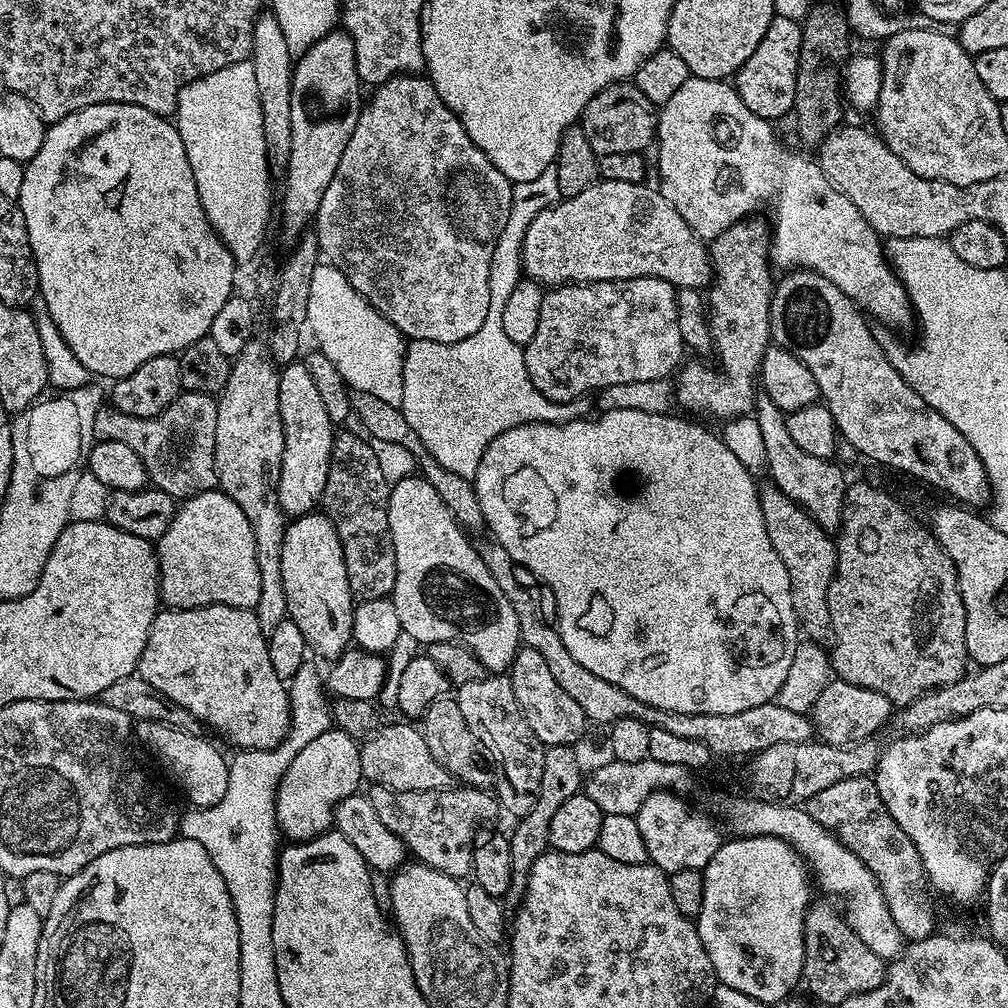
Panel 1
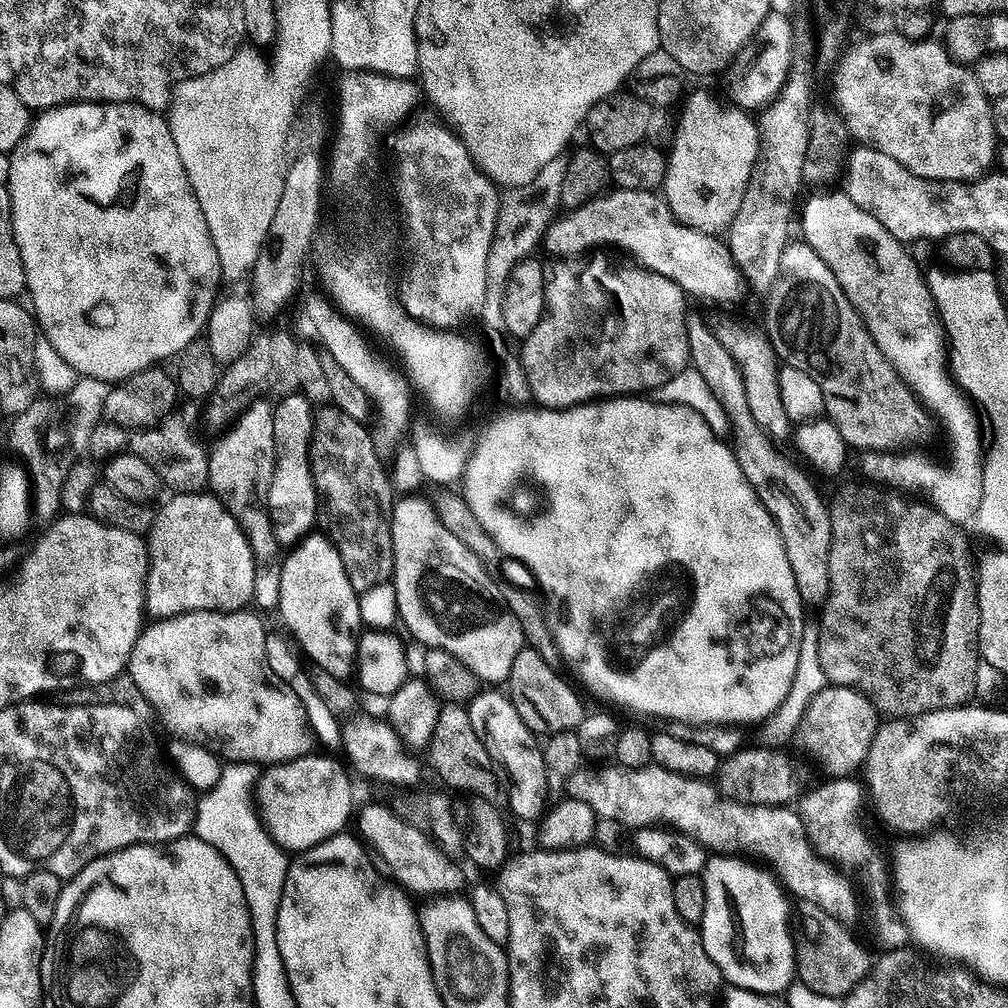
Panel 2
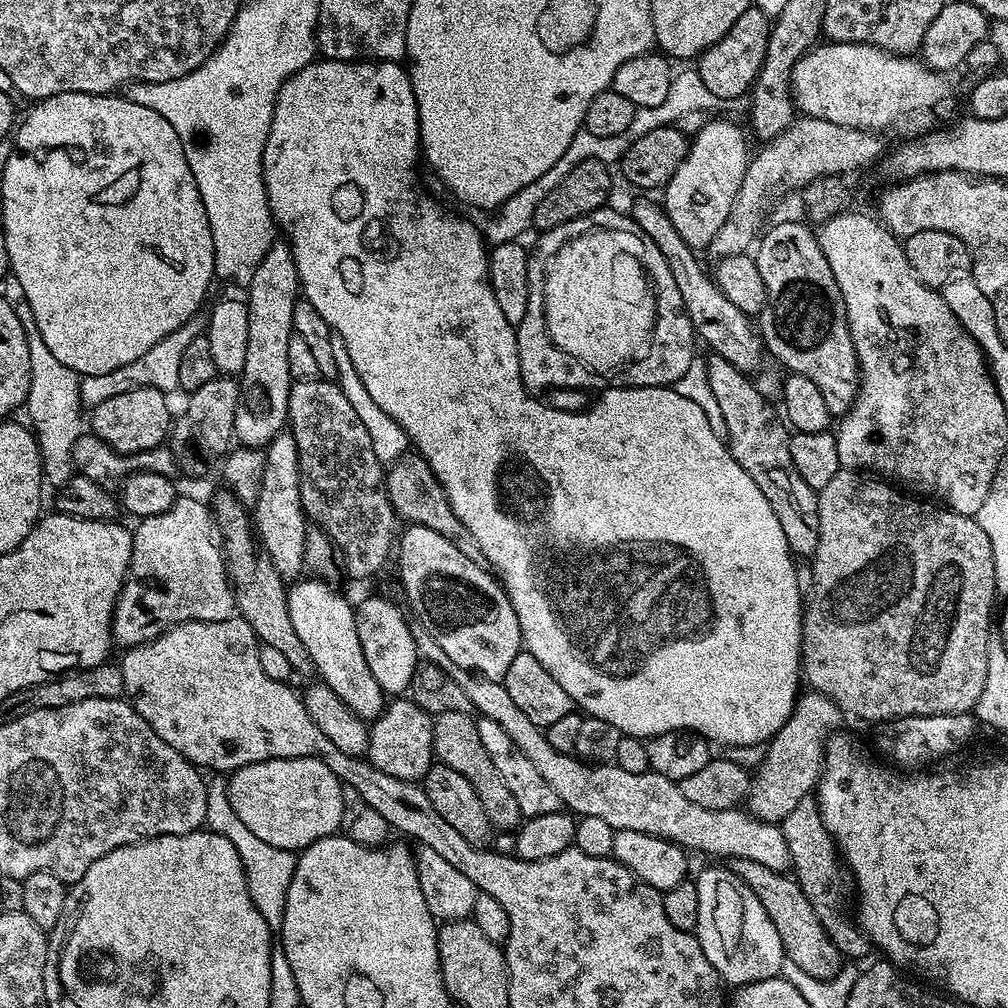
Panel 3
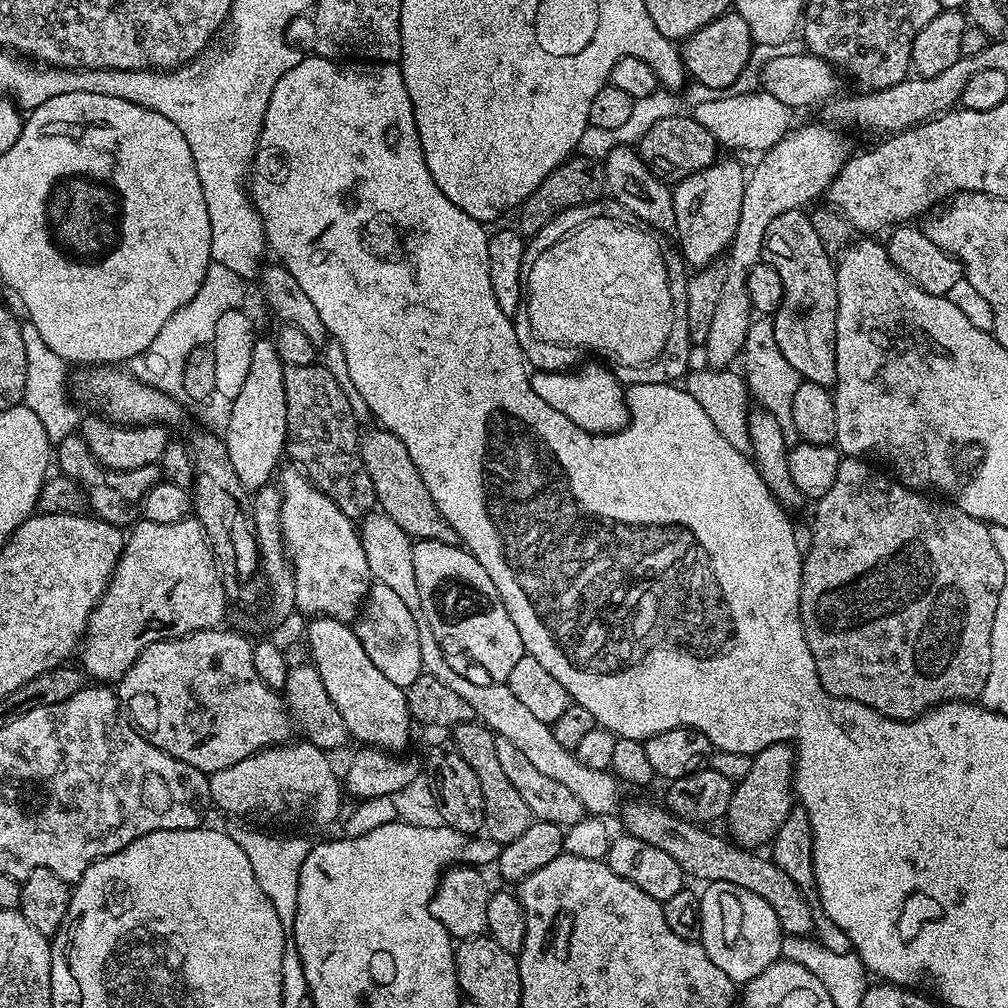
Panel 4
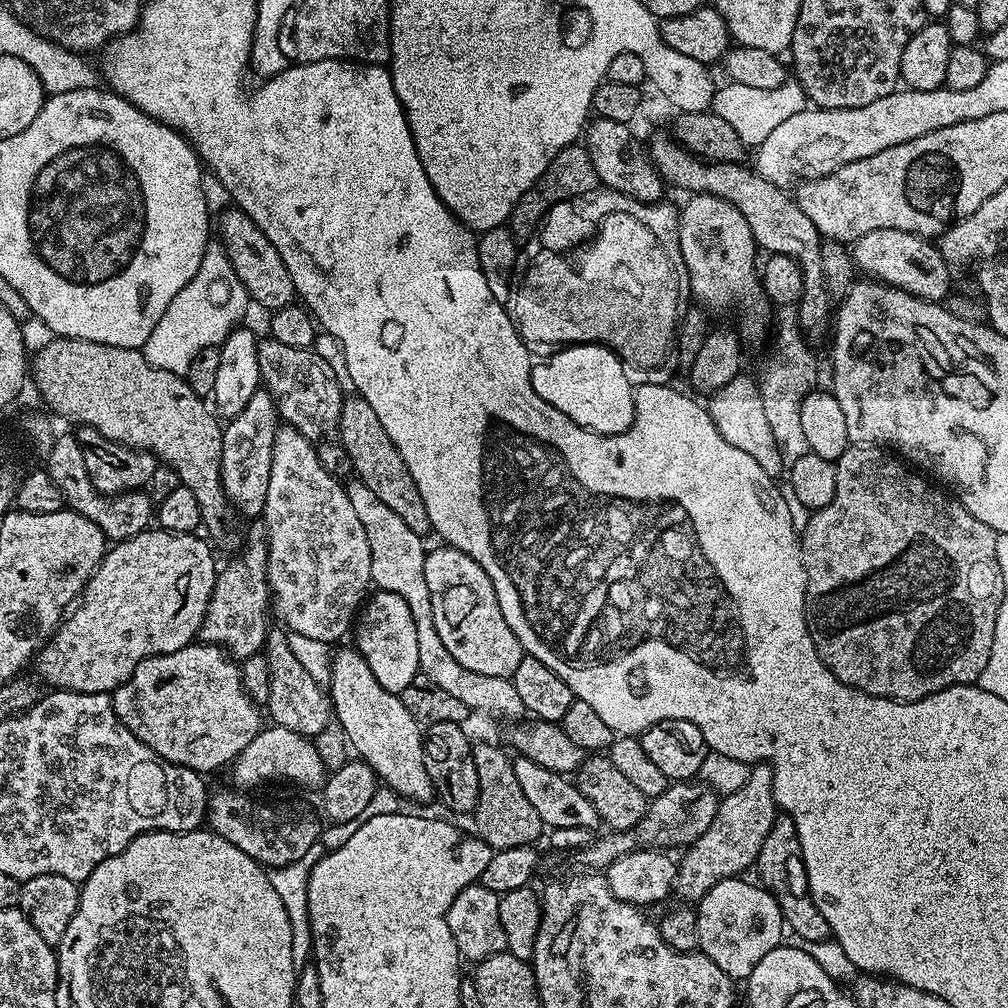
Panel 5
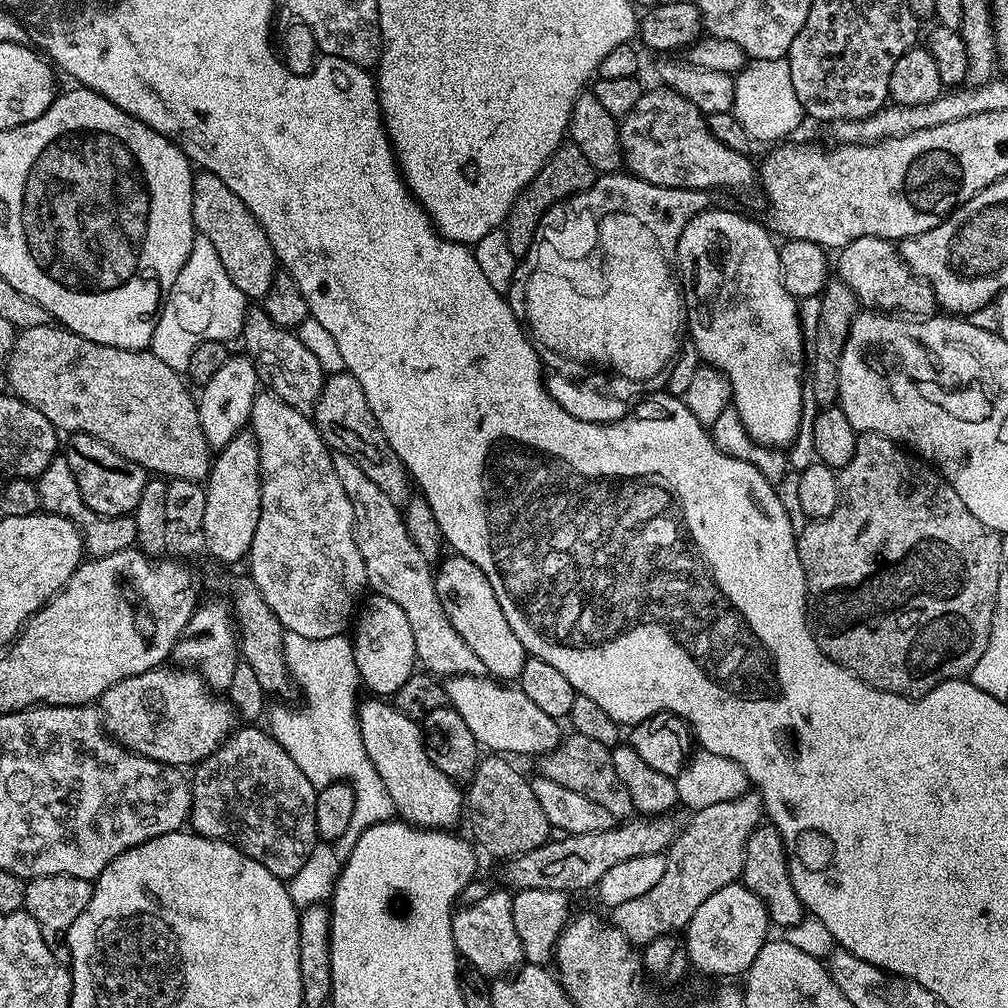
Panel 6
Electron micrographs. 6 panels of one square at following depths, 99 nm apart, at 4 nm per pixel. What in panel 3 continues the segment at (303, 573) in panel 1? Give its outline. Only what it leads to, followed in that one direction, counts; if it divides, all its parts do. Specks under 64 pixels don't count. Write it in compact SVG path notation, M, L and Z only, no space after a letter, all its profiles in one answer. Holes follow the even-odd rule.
M301 578L287 589L290 622L294 622L294 631L302 638L302 646L306 646L316 663L316 676L346 702L355 716L371 722L384 711L386 693L367 666L355 626L353 605L348 605L347 598L335 592L327 579L311 579Z

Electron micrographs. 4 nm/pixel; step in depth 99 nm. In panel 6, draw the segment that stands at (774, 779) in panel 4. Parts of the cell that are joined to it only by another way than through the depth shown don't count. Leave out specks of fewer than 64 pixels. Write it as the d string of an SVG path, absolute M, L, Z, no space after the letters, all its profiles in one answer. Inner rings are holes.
M755 790L742 793L739 800L717 802L693 811L690 816L692 824L685 823L681 827L676 841L667 850L666 874L662 874L662 882L658 882L658 886L653 886L648 893L642 894L642 898L633 898L630 902L622 902L622 906L611 909L611 923L621 928L626 938L637 946L649 944L659 936L671 936L687 929L690 918L694 918L698 906L702 906L702 902L706 902L710 894L722 890L722 886L737 883L743 877L746 842L752 831L760 827L763 812L764 803Z

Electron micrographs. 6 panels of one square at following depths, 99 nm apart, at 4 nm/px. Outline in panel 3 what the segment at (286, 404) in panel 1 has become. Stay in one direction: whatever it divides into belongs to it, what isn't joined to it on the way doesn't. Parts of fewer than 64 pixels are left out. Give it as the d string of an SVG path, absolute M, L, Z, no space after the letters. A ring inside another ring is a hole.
M285 430L275 436L264 452L264 470L262 486L254 505L254 528L258 533L259 543L269 552L270 563L286 582L301 579L305 571L304 551L310 531L310 520L304 514L302 494L300 493L300 463L298 446L291 431Z

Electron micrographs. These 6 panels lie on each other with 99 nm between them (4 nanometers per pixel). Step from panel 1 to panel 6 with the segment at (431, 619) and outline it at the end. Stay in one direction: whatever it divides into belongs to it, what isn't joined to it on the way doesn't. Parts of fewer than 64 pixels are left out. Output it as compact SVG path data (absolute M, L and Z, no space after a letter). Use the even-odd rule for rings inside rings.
M452 554L449 557L449 560L441 559L434 572L438 600L442 602L446 616L450 618L454 630L462 634L462 642L466 642L466 646L478 654L489 677L500 682L515 681L530 657L522 642L518 642L518 634L510 630L510 622L506 622L506 614L502 614L502 606L498 606L494 586L490 586L486 574L482 574L482 570L478 570L478 566L474 566L474 562L465 556Z

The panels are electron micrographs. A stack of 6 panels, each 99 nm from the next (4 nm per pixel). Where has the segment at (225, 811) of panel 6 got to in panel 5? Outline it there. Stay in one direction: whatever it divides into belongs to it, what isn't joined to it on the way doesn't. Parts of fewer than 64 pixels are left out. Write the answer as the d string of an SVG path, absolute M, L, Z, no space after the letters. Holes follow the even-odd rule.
M232 788L213 791L209 795L207 827L226 838L226 842L234 842L242 854L250 854L250 858L263 864L265 869L281 868L290 862L298 862L318 844L322 836L322 823L314 809L304 804L267 804L264 800L255 800L247 791Z

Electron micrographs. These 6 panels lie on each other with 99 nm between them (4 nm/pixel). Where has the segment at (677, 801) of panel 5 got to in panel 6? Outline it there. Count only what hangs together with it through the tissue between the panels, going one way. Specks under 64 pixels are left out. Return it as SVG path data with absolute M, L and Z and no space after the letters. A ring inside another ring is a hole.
M675 815L628 818L617 823L615 828L602 830L598 834L561 835L549 839L538 850L530 850L521 856L513 856L504 868L504 880L512 890L558 890L575 894L579 888L591 889L600 881L602 874L618 862L629 858L642 858L642 854L664 854L676 841L681 825L676 824Z

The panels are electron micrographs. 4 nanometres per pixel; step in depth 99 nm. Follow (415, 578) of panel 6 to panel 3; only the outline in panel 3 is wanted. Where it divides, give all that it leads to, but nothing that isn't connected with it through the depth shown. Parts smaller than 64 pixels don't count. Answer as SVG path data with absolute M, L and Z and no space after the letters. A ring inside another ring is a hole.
M421 624L411 625L416 650L429 664L436 664L462 690L466 690L466 698L470 698L473 709L480 716L490 718L510 734L510 742L534 765L534 770L546 778L546 783L555 790L561 805L567 811L581 816L597 816L606 818L610 826L617 832L622 830L638 830L661 840L671 840L685 850L693 848L696 852L705 852L708 856L728 856L729 861L750 858L750 862L762 862L762 866L770 866L770 870L787 873L792 859L786 846L784 830L780 824L771 824L759 820L747 810L731 808L730 810L706 810L706 806L697 806L690 802L686 794L682 794L679 783L654 771L642 774L629 774L614 762L593 764L585 762L575 755L554 750L550 746L547 735L518 706L514 706L514 698L506 694L503 683L499 680L485 680L460 668L446 654L442 654L442 646L430 638L430 634Z

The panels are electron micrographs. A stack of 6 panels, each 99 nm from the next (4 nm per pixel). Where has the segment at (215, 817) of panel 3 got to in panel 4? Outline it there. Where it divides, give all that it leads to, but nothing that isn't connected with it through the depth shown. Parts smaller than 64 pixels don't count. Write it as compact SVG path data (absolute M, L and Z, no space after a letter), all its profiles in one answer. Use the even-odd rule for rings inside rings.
M232 822L226 828L230 838L246 850L246 858L250 858L250 866L254 870L254 878L258 878L258 886L262 886L262 894L270 898L274 910L278 910L278 918L282 926L291 929L294 914L298 910L298 874L302 870L302 862L306 862L306 854L311 850L313 841L283 840L280 836L267 836L264 832L255 832L252 828L243 828L243 823Z

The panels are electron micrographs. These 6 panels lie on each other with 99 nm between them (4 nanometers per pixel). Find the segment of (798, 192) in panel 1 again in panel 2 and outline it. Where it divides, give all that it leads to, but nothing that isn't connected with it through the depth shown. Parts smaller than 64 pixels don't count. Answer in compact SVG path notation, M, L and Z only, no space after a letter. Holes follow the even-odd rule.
M696 94L687 102L684 113L680 116L676 137L672 136L670 140L668 169L662 185L663 198L676 219L694 230L713 234L723 233L730 214L735 214L738 206L742 206L744 191L752 176L752 165L756 163L756 152L760 148L757 121L753 117L751 120L748 117L751 115L745 109L721 100L715 100L708 94ZM828 190L812 195L816 196L810 197L804 208L803 235L807 244L822 262L826 262L826 266L830 266L834 278L838 278L838 286L842 286L846 298L850 298L856 313L863 318L886 362L924 408L944 423L948 431L948 448L952 451L948 464L939 464L928 456L904 453L904 450L861 451L860 468L871 483L904 494L919 494L950 518L950 522L967 525L967 520L969 523L975 517L978 502L982 502L984 461L980 424L976 421L977 409L973 401L950 375L950 352L946 347L944 325L940 322L922 268L920 272L915 258L908 256L904 249L907 247L894 238L874 214L866 214L866 210L843 191Z

